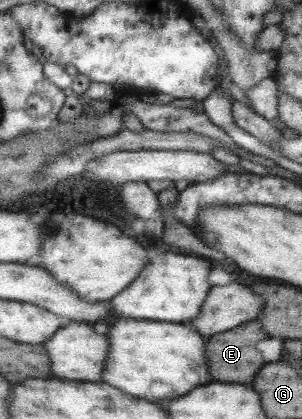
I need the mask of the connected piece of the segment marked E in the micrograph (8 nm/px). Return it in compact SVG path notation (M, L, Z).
M257 318L247 323L242 323L240 326L232 328L232 330L211 335L207 344L207 357L210 358L209 366L213 372L213 380L238 382L238 384L251 386L254 377L260 371L260 367L266 364L264 356L256 346L260 340L268 337L268 332L264 330L262 322Z

